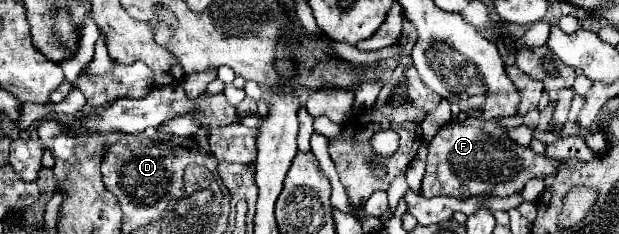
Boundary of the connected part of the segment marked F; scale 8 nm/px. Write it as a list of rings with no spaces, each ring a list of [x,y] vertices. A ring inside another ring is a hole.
[[[466,118],[464,122],[450,122],[438,130],[428,148],[426,174],[422,178],[420,194],[424,198],[454,196],[466,200],[470,196],[494,194],[510,196],[520,192],[524,184],[534,176],[548,176],[562,164],[548,160],[542,154],[534,154],[526,146],[518,146],[506,138],[506,130],[498,126],[500,120]]]

